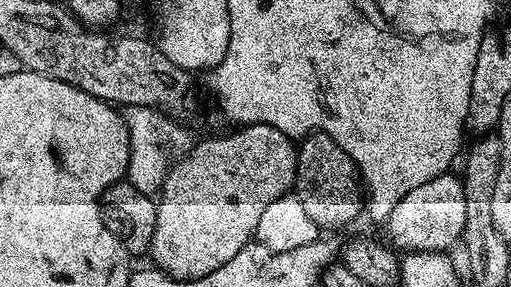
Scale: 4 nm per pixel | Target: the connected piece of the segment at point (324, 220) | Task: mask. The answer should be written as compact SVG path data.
M313 131L300 138L297 145L295 196L299 199L299 203L303 203L307 215L321 231L341 229L344 225L351 224L360 213L363 213L363 182L358 167L349 158L347 151L343 151L343 147L339 147L339 143L335 143L335 139L329 137L328 132Z

